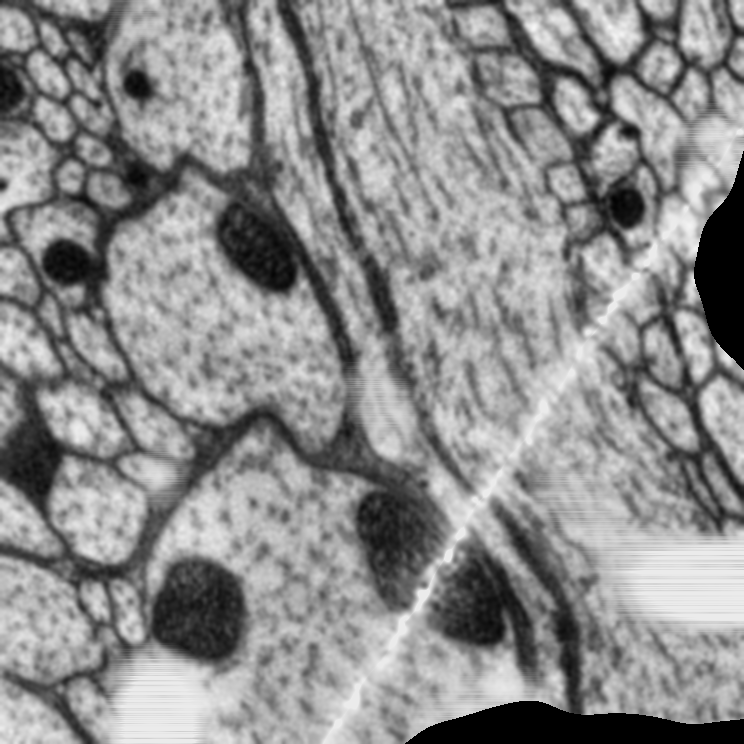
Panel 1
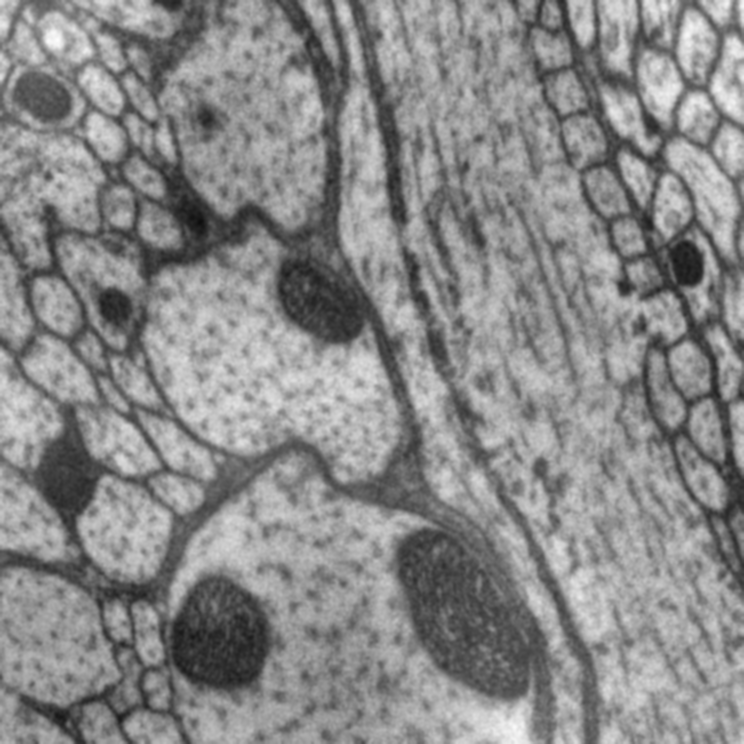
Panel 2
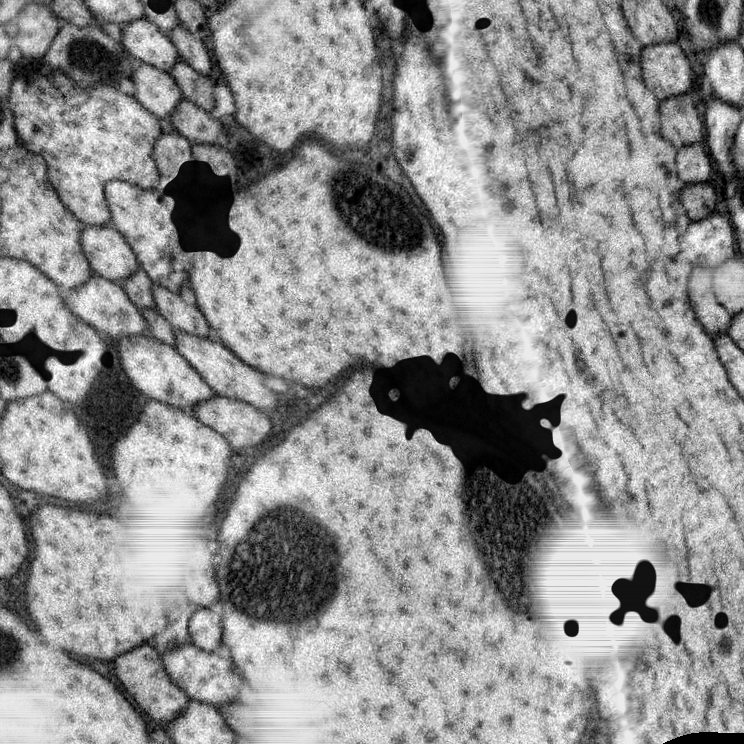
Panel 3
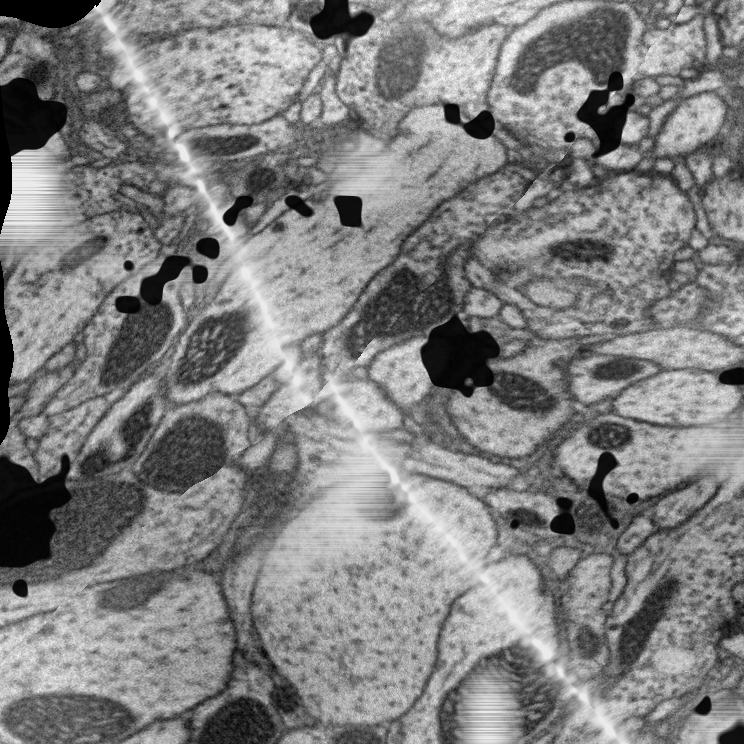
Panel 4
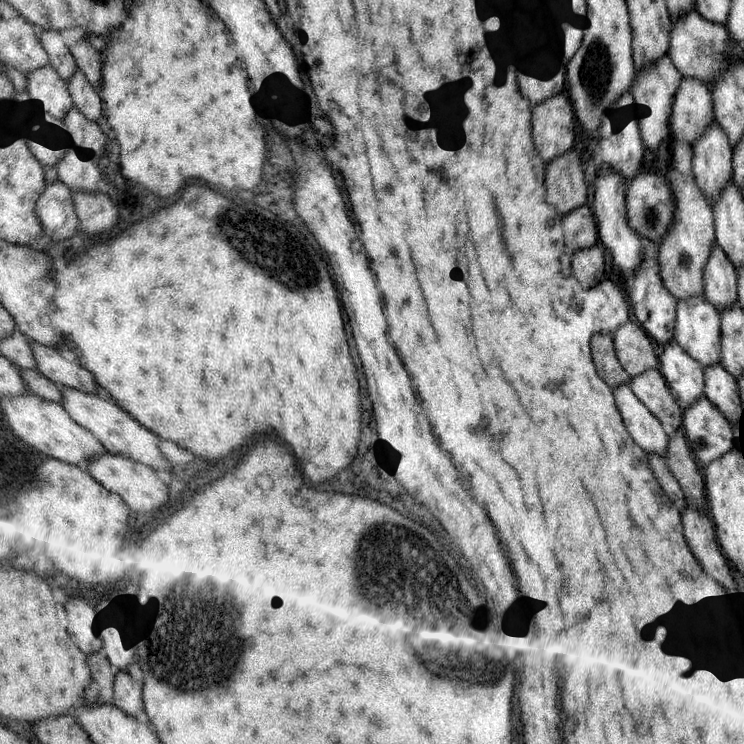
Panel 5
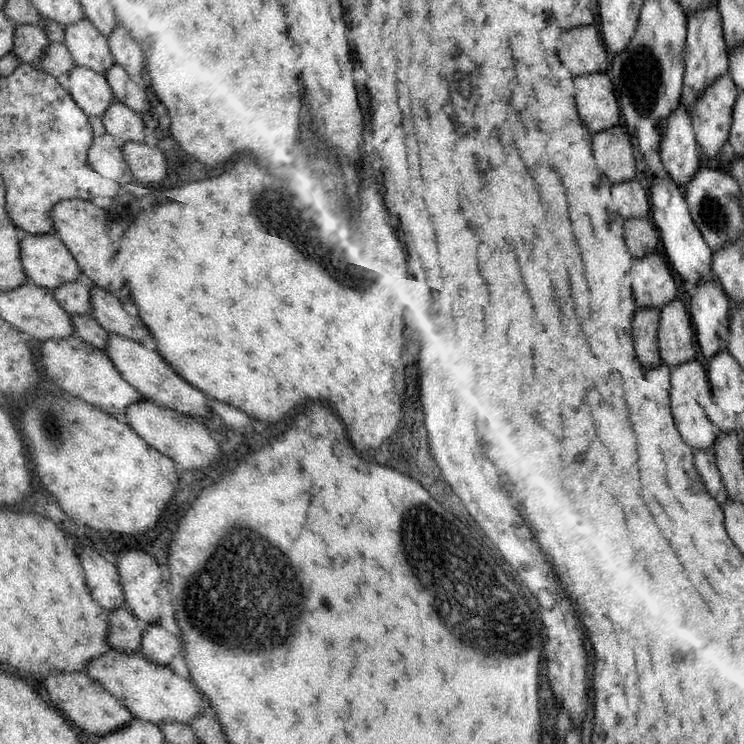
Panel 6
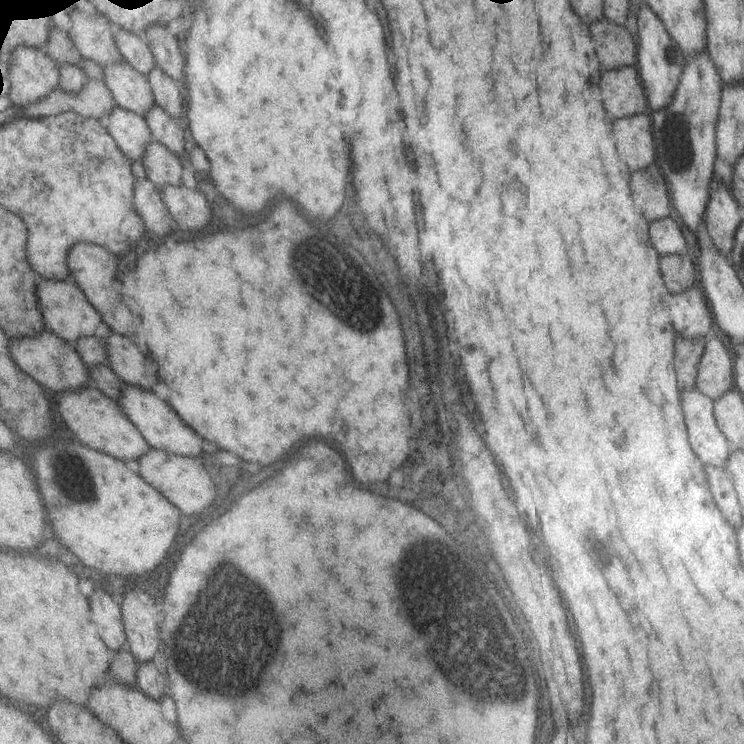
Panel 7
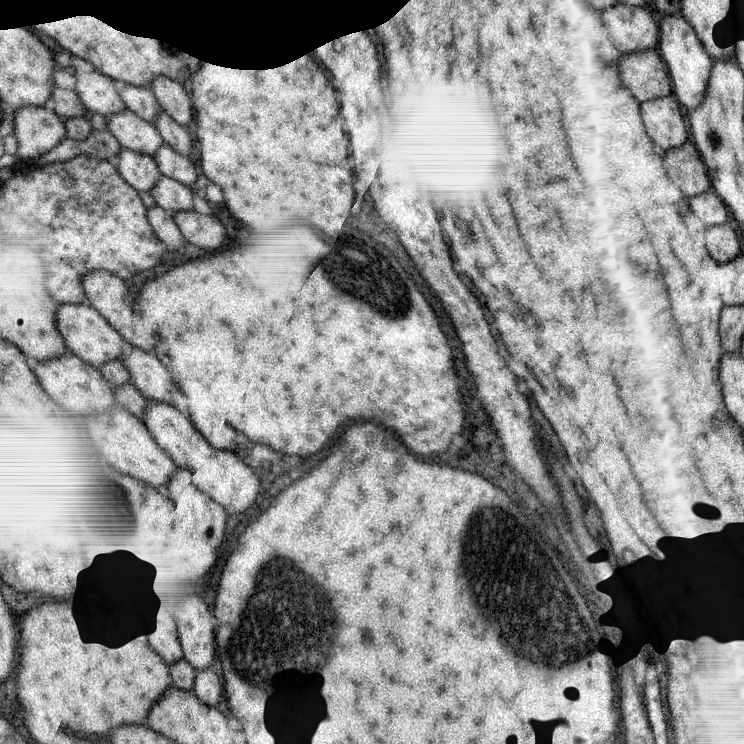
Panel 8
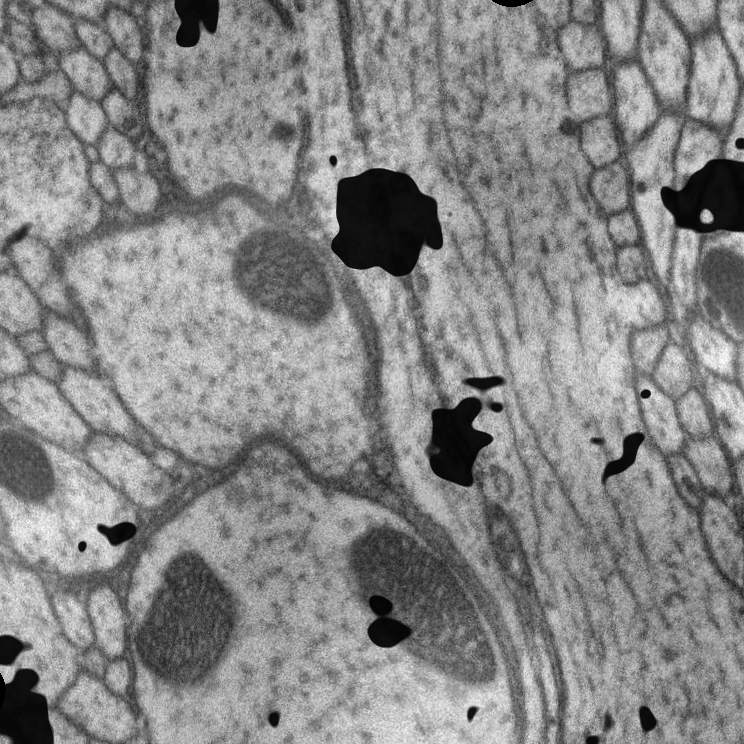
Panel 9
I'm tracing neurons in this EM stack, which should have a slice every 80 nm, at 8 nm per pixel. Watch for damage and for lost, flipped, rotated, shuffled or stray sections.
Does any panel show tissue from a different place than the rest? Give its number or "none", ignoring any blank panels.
4

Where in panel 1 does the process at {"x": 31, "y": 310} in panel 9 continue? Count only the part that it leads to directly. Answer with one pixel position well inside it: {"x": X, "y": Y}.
{"x": 10, "y": 272}

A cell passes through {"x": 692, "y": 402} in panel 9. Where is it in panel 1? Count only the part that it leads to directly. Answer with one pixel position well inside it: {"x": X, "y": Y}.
{"x": 662, "y": 359}

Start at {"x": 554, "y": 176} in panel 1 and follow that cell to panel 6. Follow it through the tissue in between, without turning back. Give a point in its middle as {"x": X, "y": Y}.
{"x": 632, "y": 201}

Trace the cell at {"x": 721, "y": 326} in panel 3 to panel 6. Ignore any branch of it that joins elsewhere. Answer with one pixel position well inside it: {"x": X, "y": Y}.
{"x": 647, "y": 319}

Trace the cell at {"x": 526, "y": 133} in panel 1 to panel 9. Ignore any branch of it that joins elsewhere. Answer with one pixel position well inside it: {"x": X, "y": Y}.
{"x": 610, "y": 187}

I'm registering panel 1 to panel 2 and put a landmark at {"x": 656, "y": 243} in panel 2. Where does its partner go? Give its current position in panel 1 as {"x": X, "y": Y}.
{"x": 598, "y": 185}

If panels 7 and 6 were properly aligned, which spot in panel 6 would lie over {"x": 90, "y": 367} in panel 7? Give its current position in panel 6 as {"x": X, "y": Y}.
{"x": 62, "y": 309}

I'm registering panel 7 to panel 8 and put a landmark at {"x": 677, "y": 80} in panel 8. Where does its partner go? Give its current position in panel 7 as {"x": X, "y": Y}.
{"x": 652, "y": 93}

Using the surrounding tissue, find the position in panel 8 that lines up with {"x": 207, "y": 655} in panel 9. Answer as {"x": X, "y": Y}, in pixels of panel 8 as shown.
{"x": 305, "y": 660}

